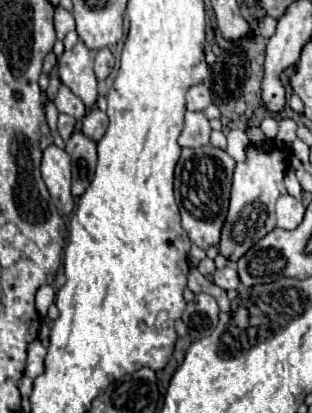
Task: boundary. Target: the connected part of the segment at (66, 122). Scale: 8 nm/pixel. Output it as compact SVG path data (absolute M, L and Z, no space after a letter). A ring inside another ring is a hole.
M59 113L57 131L59 131L59 135L63 137L63 141L67 141L67 139L71 137L73 129L75 129L75 119L73 119L73 117L69 117L69 115L63 115L63 113Z

